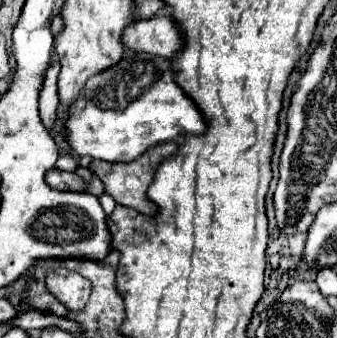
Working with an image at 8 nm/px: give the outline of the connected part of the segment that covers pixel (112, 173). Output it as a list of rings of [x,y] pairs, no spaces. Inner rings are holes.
[[[150,150],[150,154],[142,154],[142,158],[136,158],[128,164],[94,160],[88,168],[104,182],[106,192],[114,196],[118,204],[134,208],[146,216],[156,216],[158,206],[148,200],[146,194],[158,166],[164,162],[156,156],[156,152],[158,150]]]

